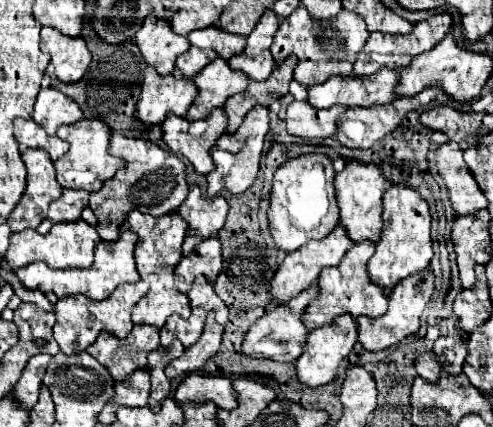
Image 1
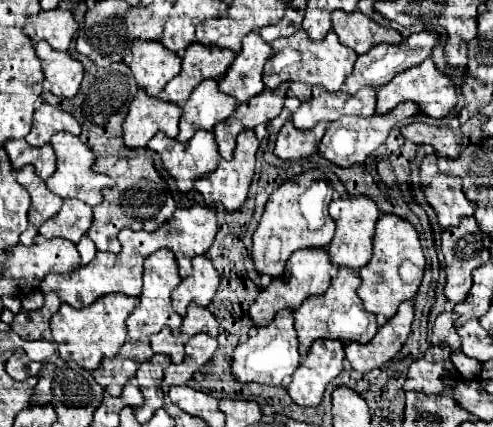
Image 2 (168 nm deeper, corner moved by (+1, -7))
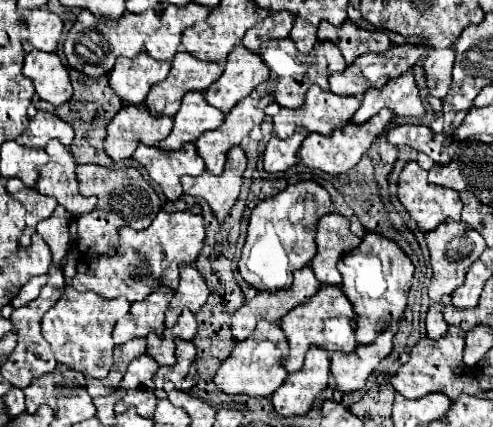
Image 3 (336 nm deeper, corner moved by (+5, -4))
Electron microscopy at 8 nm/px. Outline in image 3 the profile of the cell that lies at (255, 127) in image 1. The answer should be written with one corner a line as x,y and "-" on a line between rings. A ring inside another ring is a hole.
232,147
228,151
228,159
220,177
212,173
202,173
200,177
184,175
180,177
180,183
186,195
202,197
204,201
208,201
214,217
218,219
218,223
222,223
238,199
244,169
246,169
244,151
240,147

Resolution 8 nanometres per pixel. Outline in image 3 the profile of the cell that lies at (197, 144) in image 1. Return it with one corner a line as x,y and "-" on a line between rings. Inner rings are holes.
138,145
138,149
132,155
154,179
168,201
176,201
182,195
182,185
180,177
182,175
202,175
204,173
204,161
196,157
196,147
194,145
184,145
178,151
164,153
156,147
146,147

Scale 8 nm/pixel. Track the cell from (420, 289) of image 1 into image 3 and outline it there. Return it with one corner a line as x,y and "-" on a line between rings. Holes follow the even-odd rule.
386,329
372,345
358,345
352,353
330,353
330,371
336,389
342,393
362,389
376,365
390,355
392,337
392,331

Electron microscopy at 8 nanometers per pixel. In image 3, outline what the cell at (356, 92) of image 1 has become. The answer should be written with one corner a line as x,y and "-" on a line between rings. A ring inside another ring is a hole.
312,85
308,89
306,101
300,109
296,109
296,111
294,109
280,109
278,115
272,117
274,119
274,133
280,139
288,139
296,131
296,127
304,127
310,133
330,135
334,129
344,127
350,121
352,113
356,113
358,107
360,107
360,99
356,99
356,97
336,97
332,91
324,91
318,85

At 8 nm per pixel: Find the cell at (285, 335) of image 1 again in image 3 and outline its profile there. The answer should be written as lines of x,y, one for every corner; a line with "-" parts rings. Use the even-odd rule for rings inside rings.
258,321
254,333
242,341
236,343
228,359
220,365
212,381
222,393
228,395
248,395
248,397
270,397
286,379
288,373
280,369
280,357
288,353
288,343
284,337
284,331
278,327
278,323

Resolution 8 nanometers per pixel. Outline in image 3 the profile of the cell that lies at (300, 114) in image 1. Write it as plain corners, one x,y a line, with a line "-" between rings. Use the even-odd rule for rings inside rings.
298,129
292,137
288,137
288,141
280,141
272,135
268,149
264,153
264,171
268,173
284,173
290,167
294,167
296,161
296,149
300,149
304,137
308,133
304,133
304,129

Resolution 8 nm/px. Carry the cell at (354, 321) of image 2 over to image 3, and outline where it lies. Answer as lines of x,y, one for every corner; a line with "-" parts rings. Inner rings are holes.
322,285
314,297
310,297
306,303
298,305
286,317
280,319
280,327
286,333
286,341
290,345
288,357
282,359
284,369
288,373
298,371
310,347
318,347
324,351
342,351
342,353
354,351
358,345
356,335
354,335
354,317
356,313
352,313
352,305
344,297
344,293
340,293
340,287

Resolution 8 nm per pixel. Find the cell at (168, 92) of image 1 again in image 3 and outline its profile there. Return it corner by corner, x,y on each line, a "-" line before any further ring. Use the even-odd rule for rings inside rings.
146,105
122,107
108,125
104,151
114,163
120,163
132,157
138,143
156,145
158,141
168,137
170,129
172,129
172,119
152,117

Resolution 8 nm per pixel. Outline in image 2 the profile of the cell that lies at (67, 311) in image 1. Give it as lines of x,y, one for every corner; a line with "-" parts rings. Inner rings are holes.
106,294
86,308
72,308
62,304
60,310
50,318
50,328
54,342
58,344
58,354
62,360
72,360
86,370
100,366
102,356
116,356
126,342
126,318
140,304
138,296
126,294

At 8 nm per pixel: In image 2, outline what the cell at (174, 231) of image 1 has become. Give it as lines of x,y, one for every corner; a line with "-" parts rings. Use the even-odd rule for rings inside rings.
168,248
156,250
154,254
150,254
144,260
144,290
140,294
140,304
138,304
138,308
126,320
126,330
128,330
128,338
130,340
150,338
152,334
160,332
164,326
170,326
174,336
180,334
180,328
182,328
182,320
184,318
178,312
174,312
172,300
170,300
170,292
180,284
180,280
182,278
178,274
176,256
172,254
172,250
168,250

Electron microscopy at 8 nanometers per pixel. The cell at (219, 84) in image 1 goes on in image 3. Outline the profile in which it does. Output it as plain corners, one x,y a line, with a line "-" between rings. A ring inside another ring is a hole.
186,93
182,99
180,111
174,115
174,127
172,133
160,141
156,147
162,151
174,151
180,149
188,141
196,141
206,131
218,129
224,121
224,113
220,109
206,103
202,93

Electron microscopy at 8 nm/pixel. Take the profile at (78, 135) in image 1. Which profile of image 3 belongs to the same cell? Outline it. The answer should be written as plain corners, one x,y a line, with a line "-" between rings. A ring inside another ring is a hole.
50,141
44,151
50,155
50,161
40,169
36,191
54,197
74,217
90,213
96,207
96,197
80,195
74,173
76,161
70,149
60,145
60,141

